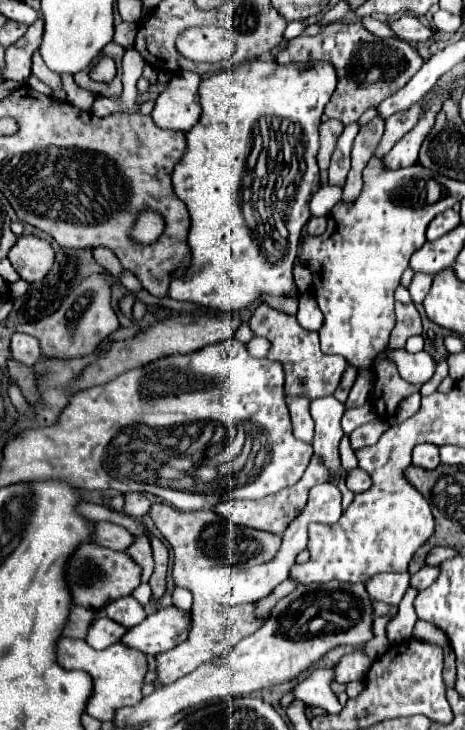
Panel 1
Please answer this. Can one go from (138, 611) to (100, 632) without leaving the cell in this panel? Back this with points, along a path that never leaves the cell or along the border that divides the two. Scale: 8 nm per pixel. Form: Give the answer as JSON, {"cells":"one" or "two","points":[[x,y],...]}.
{"cells":"two","points":[[100,612],[108,616],[110,620],[114,620],[114,622],[117,622],[118,624],[123,624],[127,629]]}

